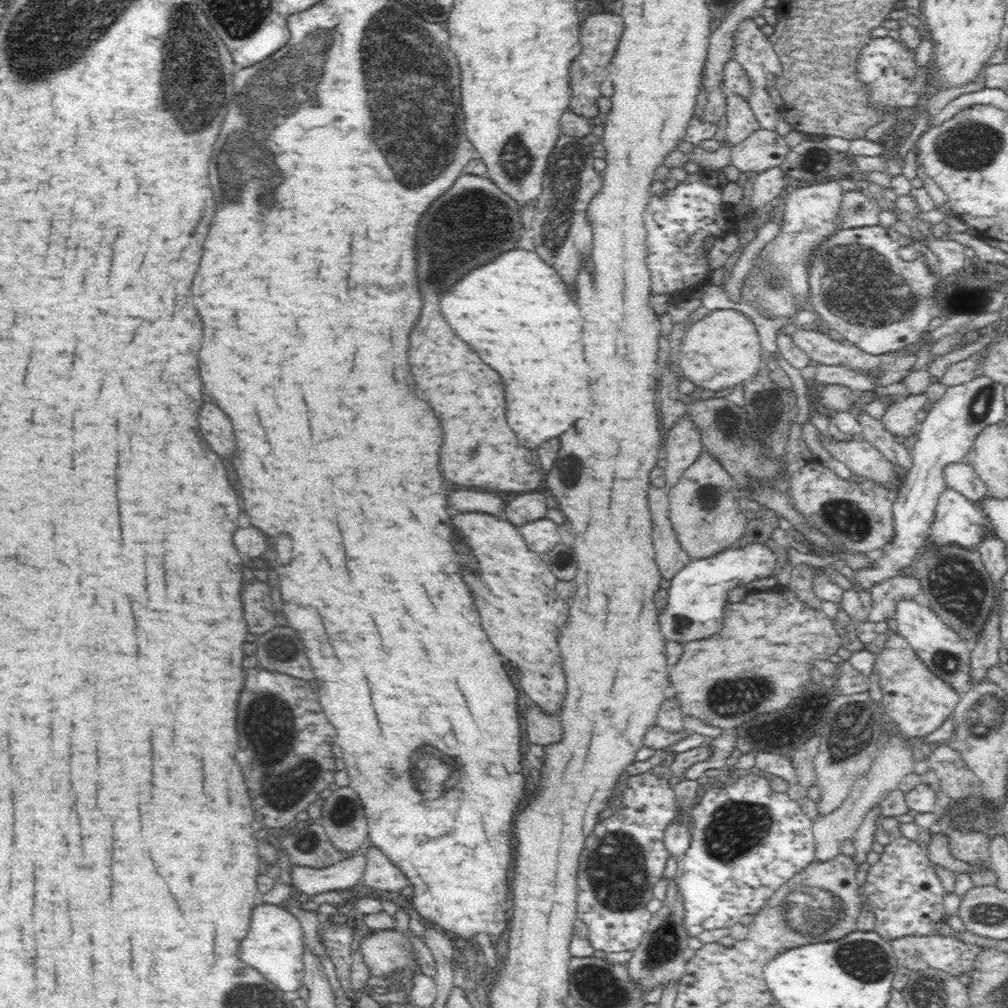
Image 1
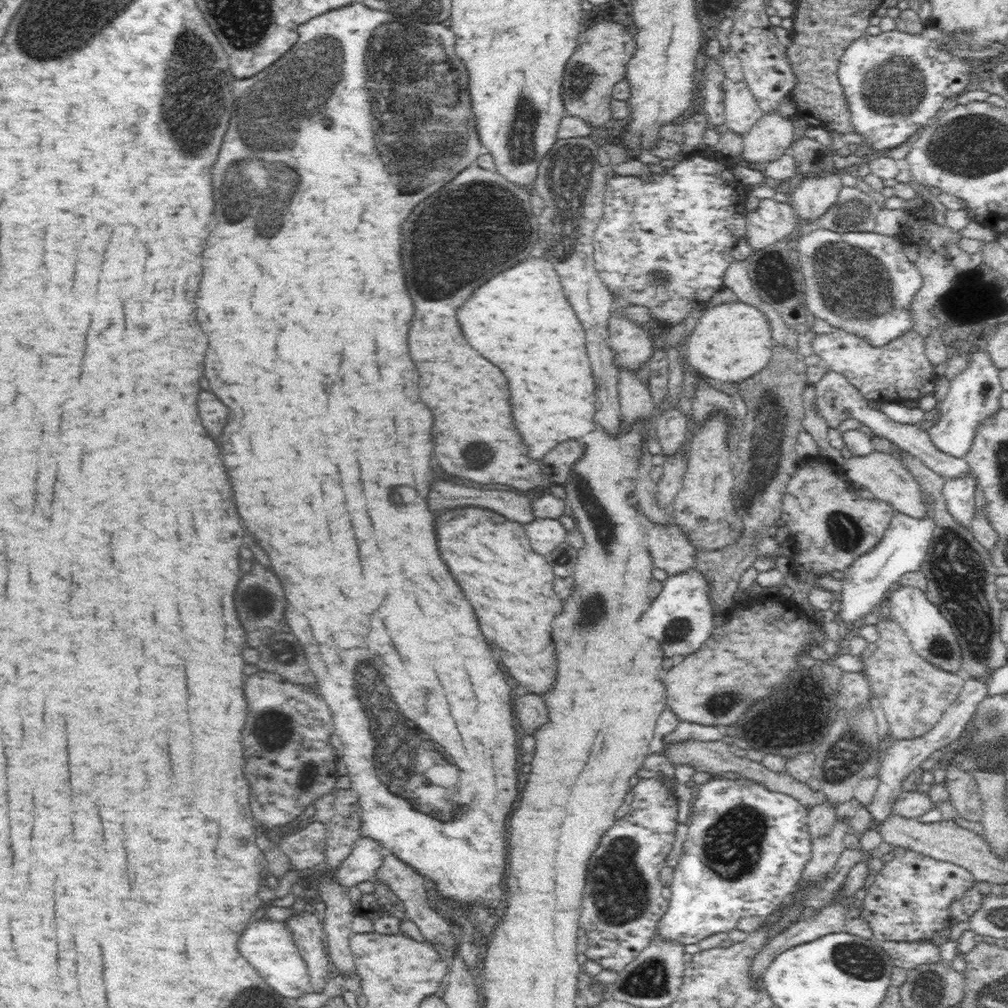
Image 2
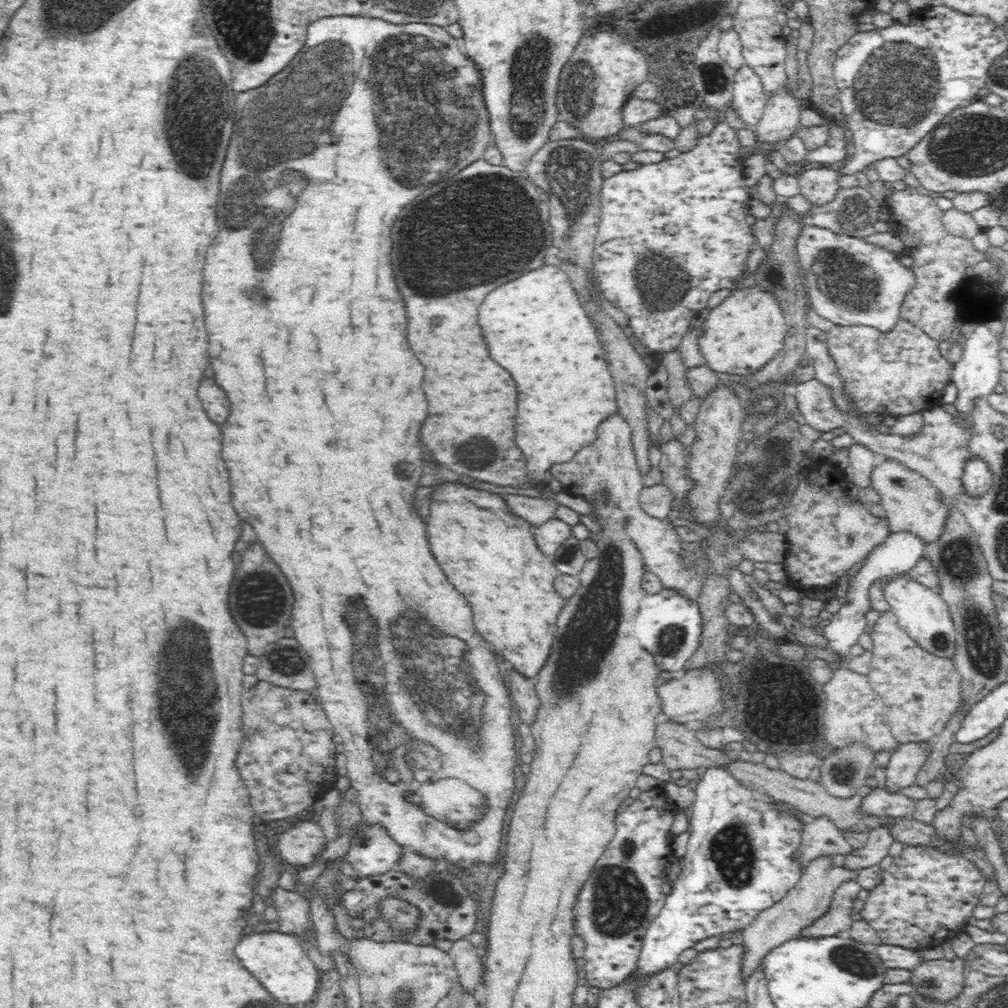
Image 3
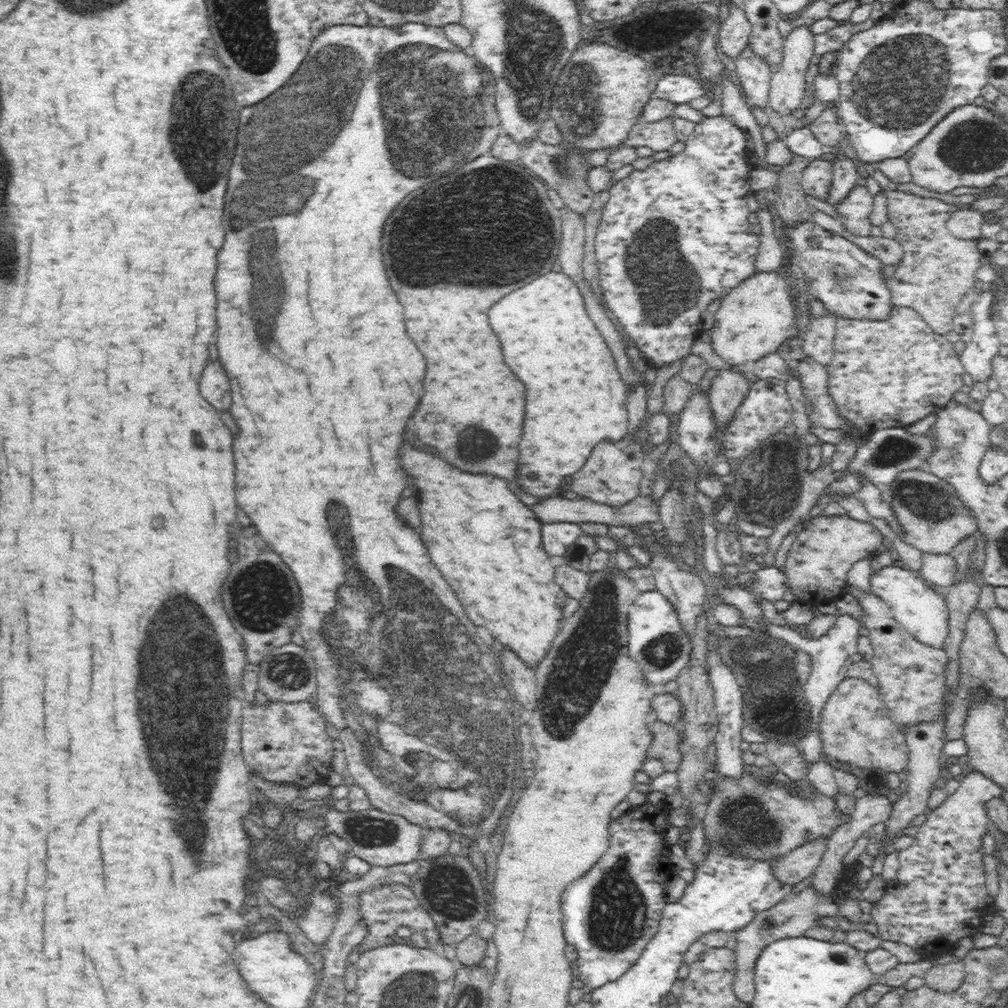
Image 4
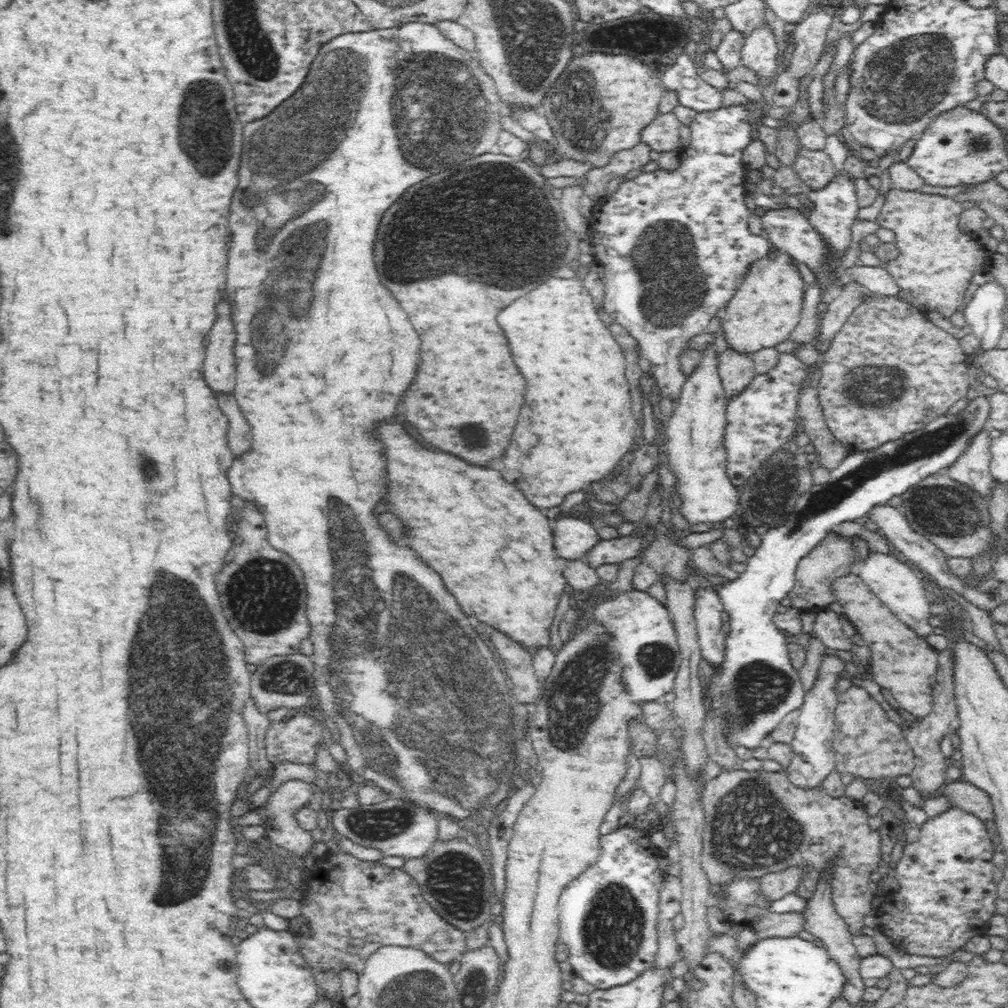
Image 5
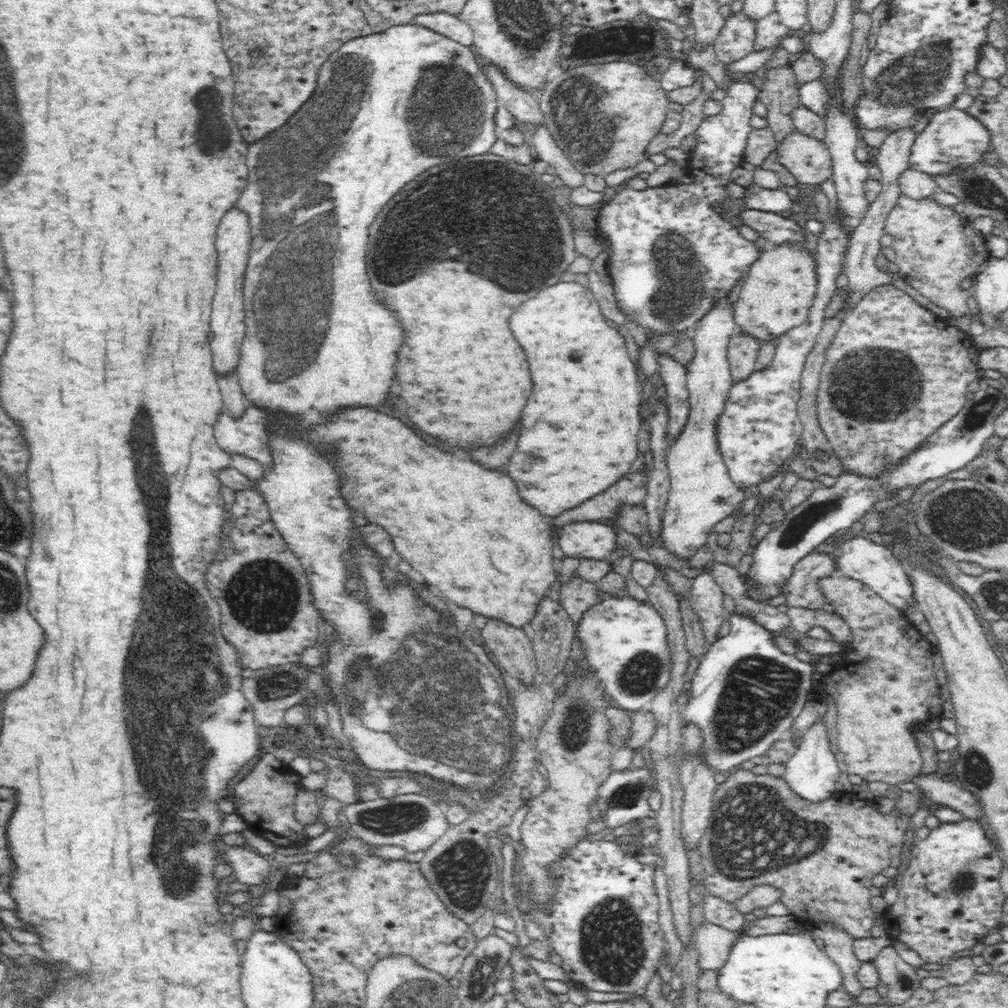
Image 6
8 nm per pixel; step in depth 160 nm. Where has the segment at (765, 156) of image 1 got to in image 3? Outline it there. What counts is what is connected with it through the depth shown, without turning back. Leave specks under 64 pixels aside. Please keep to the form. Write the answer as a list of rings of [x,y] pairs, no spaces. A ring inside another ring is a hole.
[[[784,86],[784,88],[769,96],[762,118],[760,118],[758,124],[755,124],[752,129],[755,133],[756,145],[762,142],[762,144],[780,146],[785,139],[794,135],[800,128],[800,119],[798,118],[800,110],[796,103],[798,98],[789,92],[791,91],[786,90],[786,86]]]

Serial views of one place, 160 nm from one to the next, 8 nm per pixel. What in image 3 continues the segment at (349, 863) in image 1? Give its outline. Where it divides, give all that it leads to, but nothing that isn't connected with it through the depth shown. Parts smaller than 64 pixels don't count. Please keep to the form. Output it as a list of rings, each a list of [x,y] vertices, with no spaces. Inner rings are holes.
[[[358,822],[346,832],[354,834],[344,855],[360,877],[384,874],[397,868],[404,846],[400,846],[380,825]]]

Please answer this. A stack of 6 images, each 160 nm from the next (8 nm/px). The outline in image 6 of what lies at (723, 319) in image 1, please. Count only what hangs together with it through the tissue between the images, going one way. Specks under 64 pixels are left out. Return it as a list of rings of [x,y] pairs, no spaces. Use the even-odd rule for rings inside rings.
[[[789,242],[777,245],[774,249],[760,252],[743,280],[738,298],[734,302],[734,323],[738,325],[739,332],[749,334],[752,339],[756,338],[763,343],[780,338],[781,334],[801,326],[807,320],[812,302],[816,298],[816,288],[818,288],[816,287],[818,281],[816,281],[815,255],[808,253],[804,246],[796,246]]]

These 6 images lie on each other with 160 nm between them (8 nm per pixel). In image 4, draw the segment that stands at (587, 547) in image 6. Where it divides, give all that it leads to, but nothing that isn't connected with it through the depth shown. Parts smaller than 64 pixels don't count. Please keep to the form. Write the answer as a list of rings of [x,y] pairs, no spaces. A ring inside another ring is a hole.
[[[571,522],[543,523],[541,538],[544,551],[550,556],[565,556],[568,547],[582,534],[583,530]]]

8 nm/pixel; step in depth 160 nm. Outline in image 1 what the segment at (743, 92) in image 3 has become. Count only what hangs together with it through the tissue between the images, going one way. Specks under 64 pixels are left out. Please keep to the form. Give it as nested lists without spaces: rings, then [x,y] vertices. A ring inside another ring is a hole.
[[[728,92],[726,103],[726,132],[729,134],[726,142],[738,144],[759,129],[759,122],[750,108],[746,94]]]

